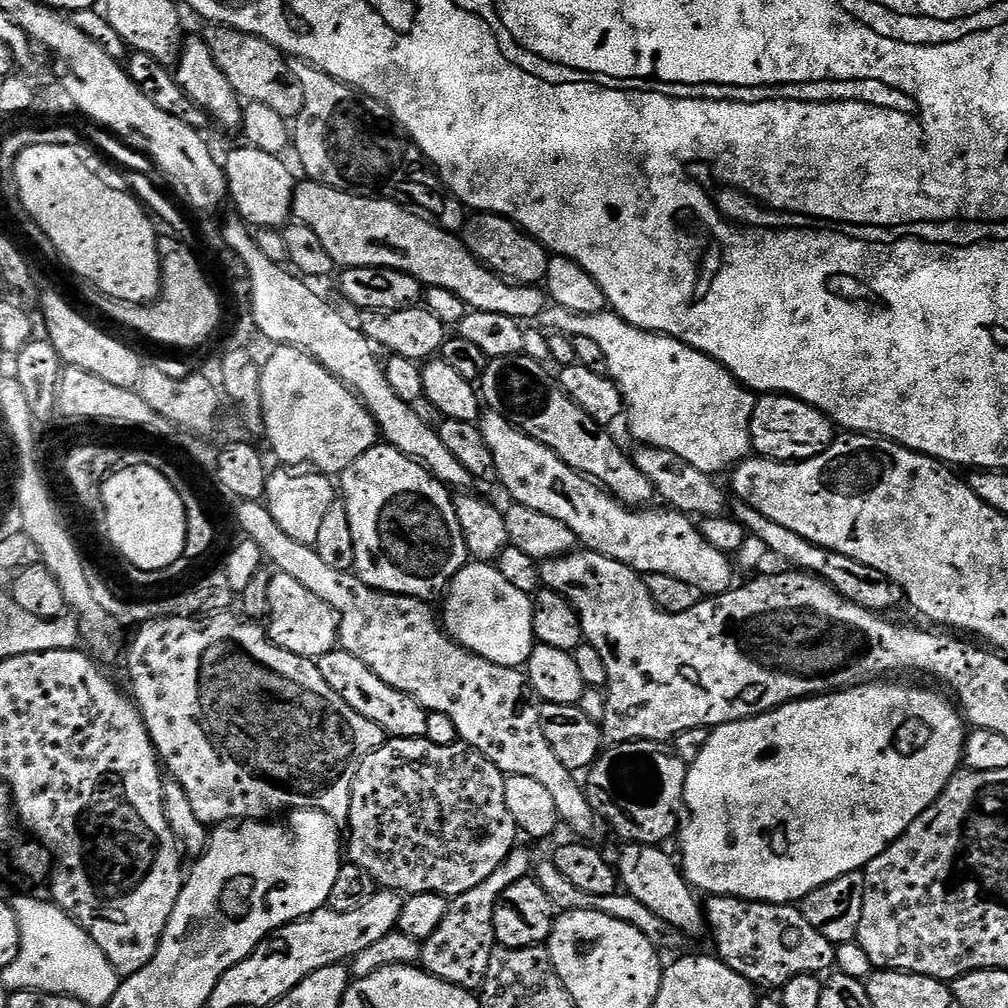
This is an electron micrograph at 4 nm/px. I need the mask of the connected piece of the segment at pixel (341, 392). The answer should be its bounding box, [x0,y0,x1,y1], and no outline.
[260,344,378,474]

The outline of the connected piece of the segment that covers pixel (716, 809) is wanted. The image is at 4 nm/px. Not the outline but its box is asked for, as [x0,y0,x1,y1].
[678,678,966,904]

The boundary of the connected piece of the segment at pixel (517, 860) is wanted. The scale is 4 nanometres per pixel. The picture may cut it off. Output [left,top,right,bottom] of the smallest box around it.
[420,846,534,990]

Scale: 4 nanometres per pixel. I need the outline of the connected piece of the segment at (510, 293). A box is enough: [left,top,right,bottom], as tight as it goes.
[292,179,550,322]

